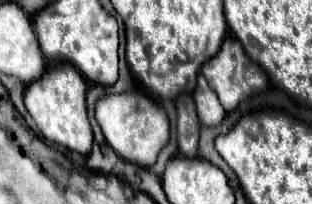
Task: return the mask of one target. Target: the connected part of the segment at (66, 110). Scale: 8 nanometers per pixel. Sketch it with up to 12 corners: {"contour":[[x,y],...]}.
{"contour":[[71,63],[27,85],[43,135],[83,155],[87,83]]}

